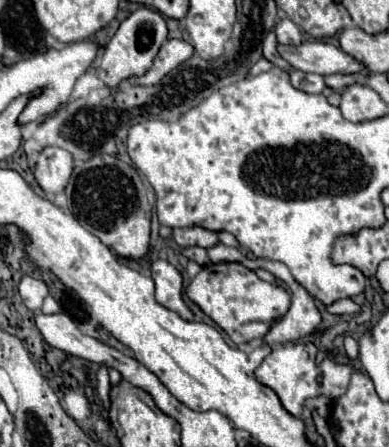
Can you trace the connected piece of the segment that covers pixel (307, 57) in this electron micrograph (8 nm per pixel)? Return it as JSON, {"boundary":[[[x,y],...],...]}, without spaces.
{"boundary":[[[307,41],[301,45],[277,45],[279,55],[295,69],[305,73],[359,73],[363,65],[343,53],[339,47],[325,41]]]}

